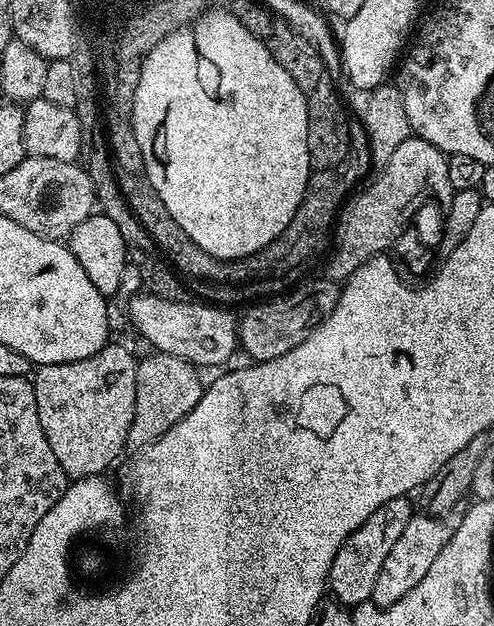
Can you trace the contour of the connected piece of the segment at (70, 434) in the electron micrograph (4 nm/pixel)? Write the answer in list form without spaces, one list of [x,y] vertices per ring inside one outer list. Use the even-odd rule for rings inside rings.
[[[109,342],[90,358],[61,364],[42,364],[35,369],[31,382],[34,402],[38,402],[38,422],[42,422],[46,442],[50,442],[54,458],[58,458],[58,466],[62,466],[62,470],[72,480],[107,473],[107,468],[119,458],[120,451],[126,448],[134,418],[137,363],[137,357],[132,357],[130,349]]]

